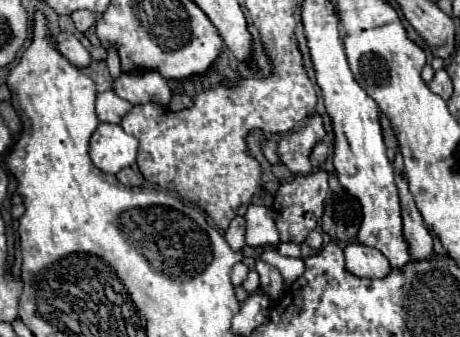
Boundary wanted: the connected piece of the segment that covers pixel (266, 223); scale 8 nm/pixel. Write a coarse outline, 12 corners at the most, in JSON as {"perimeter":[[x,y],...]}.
{"perimeter":[[248,205],[246,243],[274,247],[278,239],[272,211]]}

